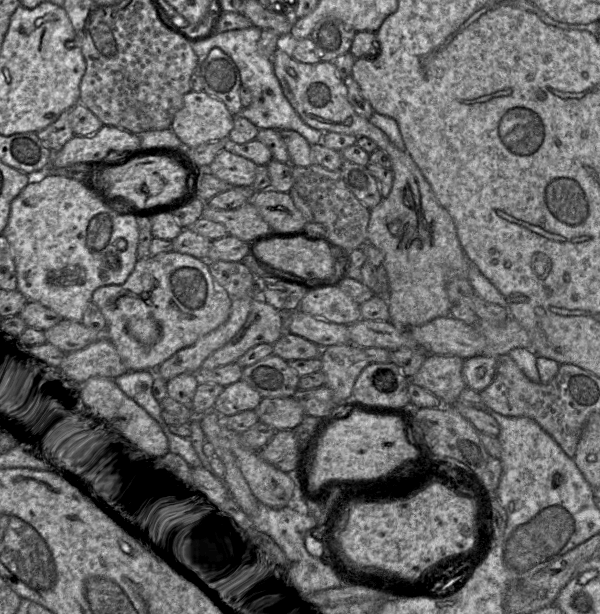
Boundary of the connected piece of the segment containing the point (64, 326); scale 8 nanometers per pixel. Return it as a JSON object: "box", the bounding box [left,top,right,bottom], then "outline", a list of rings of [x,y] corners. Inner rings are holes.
{"box":[43,319,107,354],"outline":[[[63,319],[43,332],[45,345],[62,354],[81,350],[90,344],[107,339],[107,331],[96,331],[81,322]]]}

